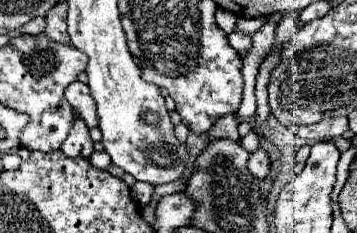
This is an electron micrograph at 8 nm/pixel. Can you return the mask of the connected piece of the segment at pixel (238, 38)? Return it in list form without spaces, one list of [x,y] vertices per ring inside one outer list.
[[[232,30],[232,32],[228,34],[228,42],[230,42],[230,46],[232,46],[234,50],[238,50],[242,56],[244,56],[244,52],[252,46],[250,36],[244,34],[244,32],[238,32],[238,30]]]

